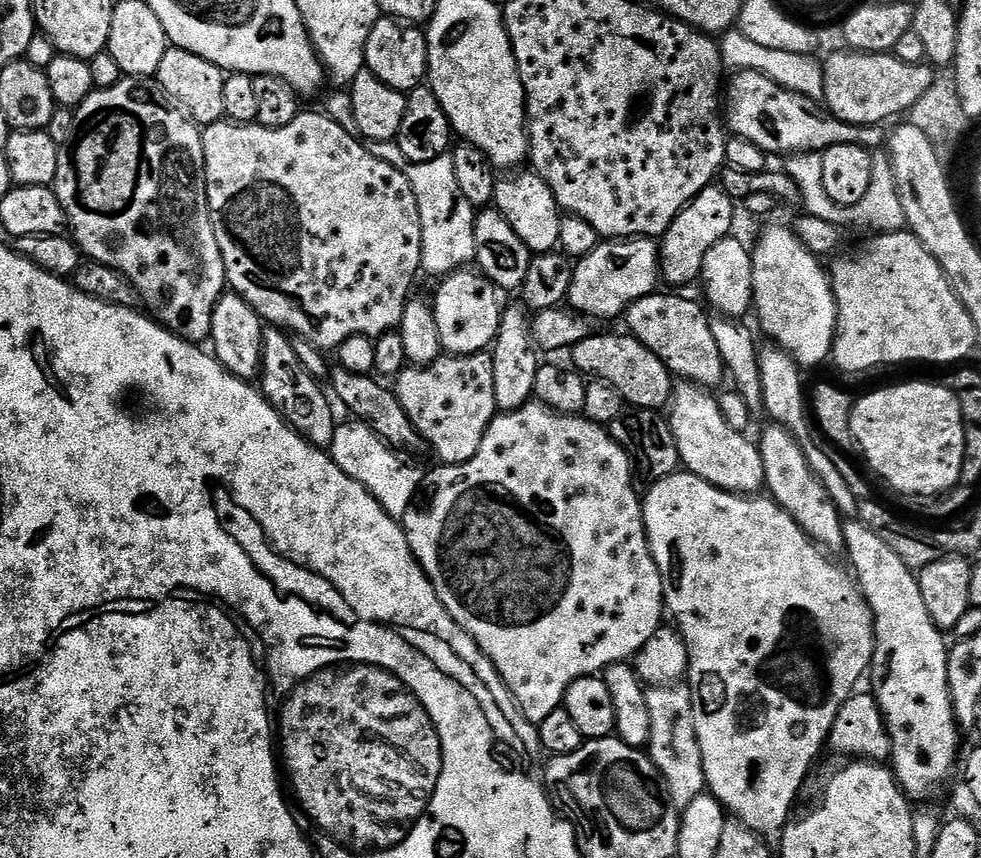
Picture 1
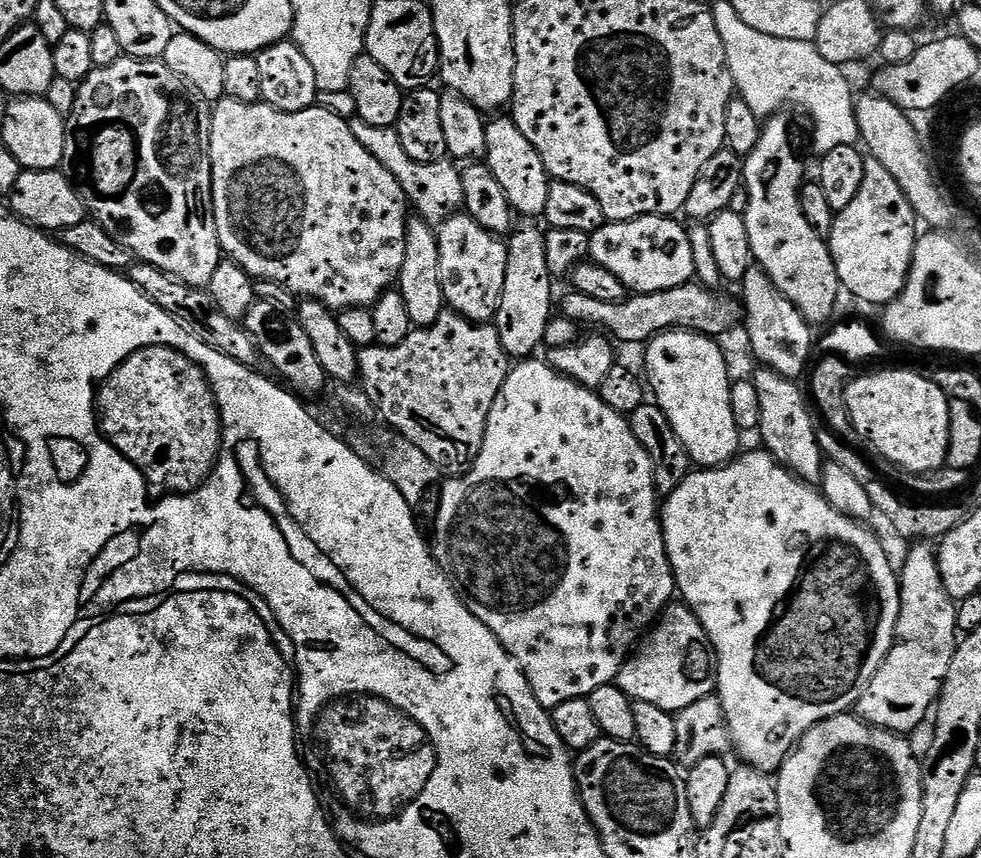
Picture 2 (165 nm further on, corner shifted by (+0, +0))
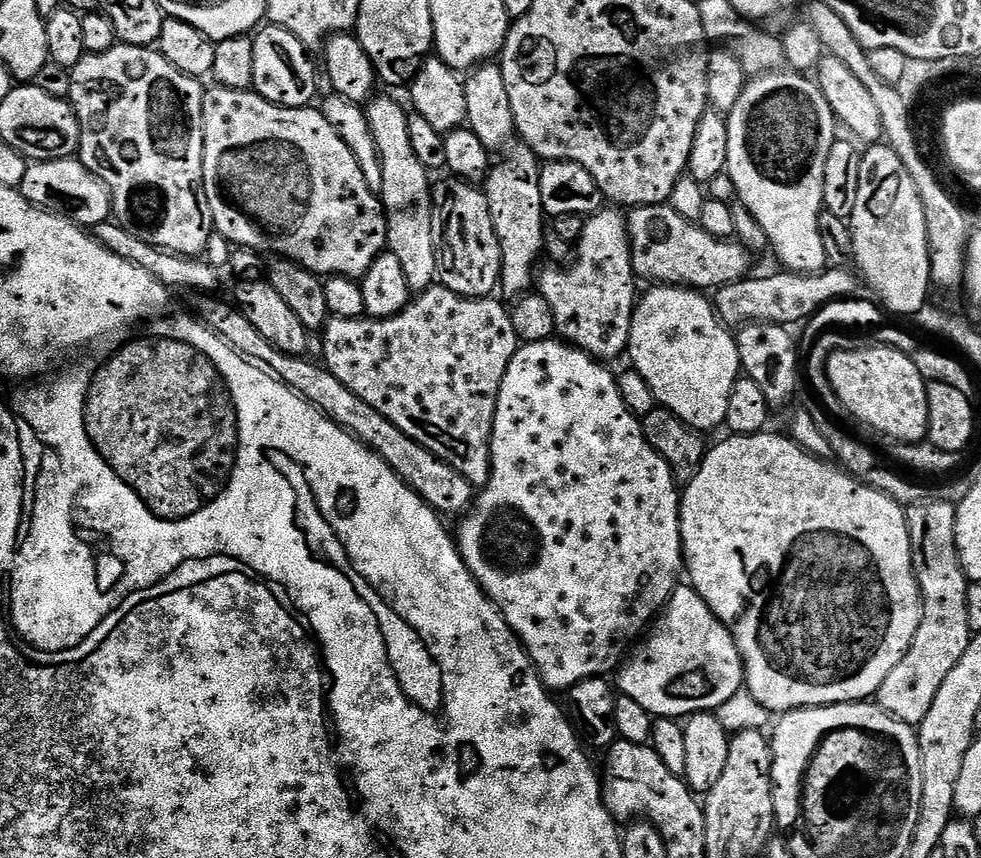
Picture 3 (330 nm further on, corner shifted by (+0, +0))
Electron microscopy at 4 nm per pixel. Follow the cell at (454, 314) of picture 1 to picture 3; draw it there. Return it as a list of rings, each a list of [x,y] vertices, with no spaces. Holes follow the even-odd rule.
[[[459,178],[437,183],[432,194],[432,225],[439,283],[460,296],[491,297],[500,282],[500,243],[494,234],[487,195]]]

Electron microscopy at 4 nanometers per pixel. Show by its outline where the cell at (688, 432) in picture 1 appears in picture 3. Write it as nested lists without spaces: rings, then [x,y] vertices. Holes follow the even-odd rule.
[[[652,286],[648,293],[639,297],[636,313],[632,315],[632,329],[630,330],[630,338],[628,339],[627,359],[632,359],[631,367],[638,374],[642,374],[642,378],[646,378],[650,390],[654,390],[654,398],[657,405],[662,408],[668,408],[678,419],[686,422],[691,428],[697,430],[705,430],[704,428],[721,427],[726,418],[726,406],[730,406],[730,390],[734,390],[734,382],[740,379],[742,369],[740,367],[740,355],[738,354],[738,346],[736,345],[735,335],[726,327],[723,320],[716,315],[716,309],[713,301],[708,300],[703,291],[693,290],[687,286]]]

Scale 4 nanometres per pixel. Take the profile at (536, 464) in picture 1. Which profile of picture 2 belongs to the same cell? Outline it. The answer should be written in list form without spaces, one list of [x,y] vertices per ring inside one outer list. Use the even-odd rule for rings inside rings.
[[[537,358],[521,359],[519,363],[517,363],[520,365],[518,365],[517,368],[515,365],[515,367],[509,371],[502,390],[498,390],[498,398],[494,398],[494,406],[490,410],[490,418],[488,419],[486,434],[482,442],[482,450],[478,454],[478,458],[473,462],[467,472],[449,479],[447,481],[449,484],[441,490],[440,509],[436,512],[436,544],[434,540],[434,555],[436,561],[440,563],[442,571],[448,575],[452,585],[454,585],[457,592],[460,593],[460,597],[463,598],[466,607],[470,609],[483,624],[490,626],[490,630],[496,635],[498,642],[502,642],[505,650],[520,663],[520,669],[524,672],[525,678],[528,679],[528,685],[534,694],[534,698],[538,698],[538,702],[542,707],[551,710],[558,707],[562,702],[570,702],[570,698],[587,698],[594,690],[598,690],[598,686],[606,686],[607,684],[613,683],[613,681],[619,677],[620,668],[624,665],[624,661],[628,659],[630,653],[637,647],[638,641],[655,625],[656,621],[660,619],[664,609],[673,603],[677,591],[676,579],[670,566],[670,558],[666,554],[664,531],[660,525],[658,493],[654,486],[654,474],[652,473],[650,454],[646,454],[646,450],[642,450],[642,442],[638,442],[638,438],[634,438],[631,423],[629,423],[622,414],[610,410],[610,406],[606,406],[606,402],[602,402],[599,391],[582,386],[577,380],[572,380],[569,376],[564,376],[562,373],[553,370],[543,359],[536,359]]]

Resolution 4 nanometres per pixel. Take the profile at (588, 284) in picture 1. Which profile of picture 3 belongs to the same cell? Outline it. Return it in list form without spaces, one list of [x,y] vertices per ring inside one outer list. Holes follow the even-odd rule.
[[[667,203],[648,204],[648,205],[646,205],[645,208],[633,208],[633,209],[631,209],[631,211],[629,211],[627,213],[627,218],[628,218],[628,241],[632,243],[632,268],[634,271],[636,271],[637,277],[639,277],[639,279],[641,281],[652,280],[652,281],[648,281],[648,282],[655,282],[657,285],[660,285],[660,286],[687,286],[693,290],[715,290],[715,289],[722,287],[723,284],[733,284],[735,282],[735,280],[745,279],[745,277],[747,277],[749,275],[749,273],[751,273],[748,271],[750,271],[752,268],[752,259],[754,259],[754,256],[753,256],[753,253],[751,251],[749,251],[749,249],[745,248],[744,245],[739,242],[729,242],[727,239],[724,239],[724,238],[721,238],[718,236],[712,236],[708,231],[706,231],[705,228],[700,227],[699,223],[687,220],[686,218],[682,218],[682,214],[678,214]]]

